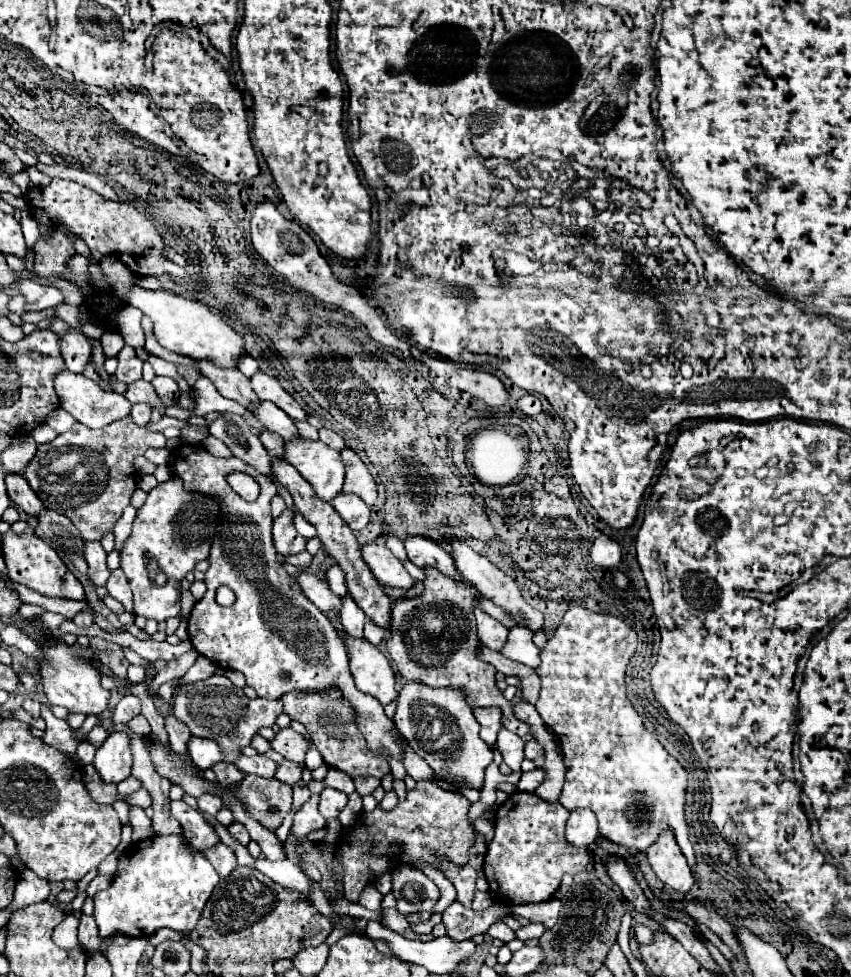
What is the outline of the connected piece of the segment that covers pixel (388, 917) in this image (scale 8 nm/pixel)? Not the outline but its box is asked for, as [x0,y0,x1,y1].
[382,908,434,940]

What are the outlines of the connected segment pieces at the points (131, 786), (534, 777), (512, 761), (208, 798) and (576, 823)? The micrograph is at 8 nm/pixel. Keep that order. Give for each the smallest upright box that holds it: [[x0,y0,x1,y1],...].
[[118,776,142,796],[518,768,544,792],[496,728,524,772],[198,794,222,814],[566,808,598,848]]

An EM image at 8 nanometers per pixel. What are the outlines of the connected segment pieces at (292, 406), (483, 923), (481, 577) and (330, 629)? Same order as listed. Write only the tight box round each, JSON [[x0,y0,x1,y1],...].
[[250,372,308,420],[442,900,510,942],[448,540,544,634],[168,444,402,758]]

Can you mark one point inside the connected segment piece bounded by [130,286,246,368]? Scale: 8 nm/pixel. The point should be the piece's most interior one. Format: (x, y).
(182, 326)

